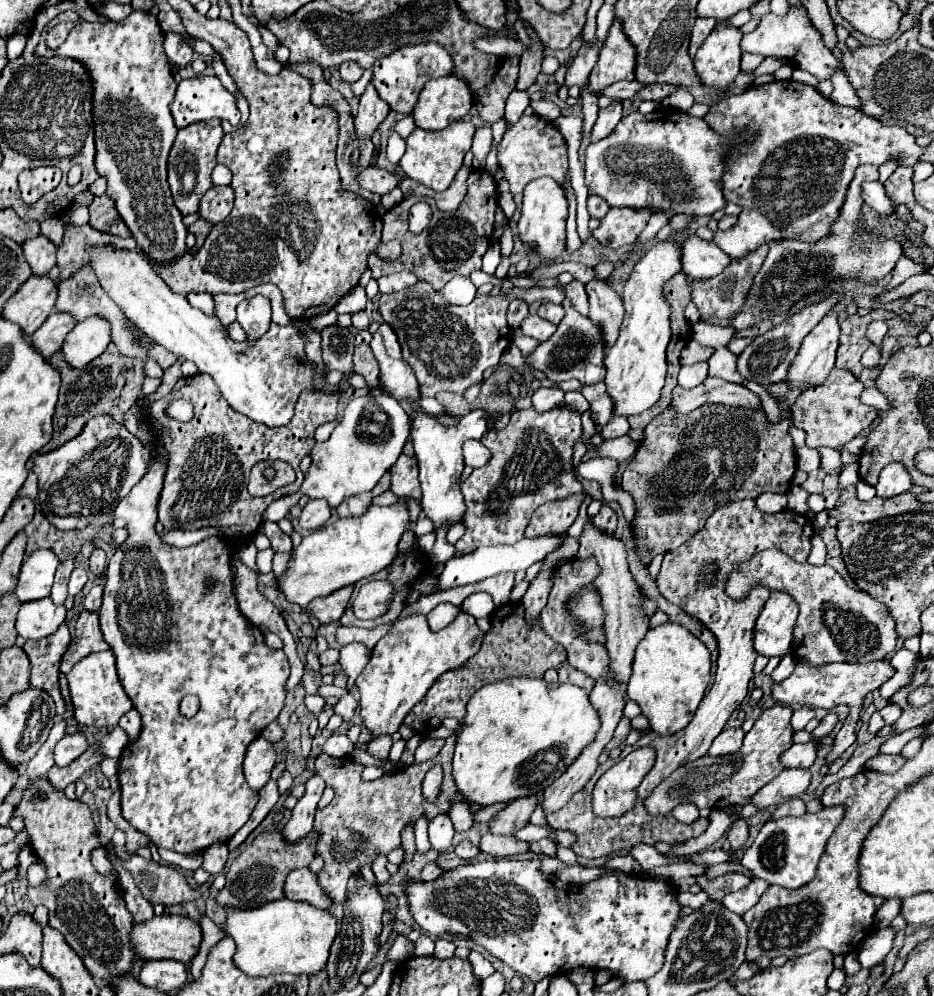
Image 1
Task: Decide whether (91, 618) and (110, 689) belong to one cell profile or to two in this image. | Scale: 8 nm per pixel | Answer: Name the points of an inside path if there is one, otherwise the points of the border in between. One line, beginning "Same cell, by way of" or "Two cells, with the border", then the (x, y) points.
Two cells, with the border (66, 674), (68, 674), (80, 661), (82, 661), (84, 657), (87, 657), (88, 655), (100, 651), (107, 651), (109, 648)

